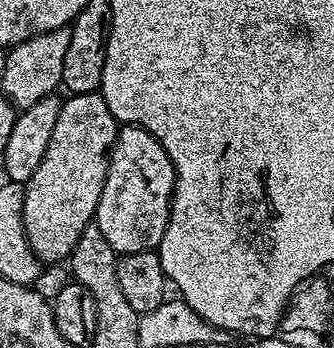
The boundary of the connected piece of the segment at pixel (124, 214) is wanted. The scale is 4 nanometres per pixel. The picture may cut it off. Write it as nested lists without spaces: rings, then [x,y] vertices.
[[[122,125],[118,129],[113,151],[109,153],[109,171],[95,215],[99,232],[103,232],[103,237],[115,253],[120,256],[160,247],[163,232],[167,232],[176,179],[177,174],[163,144],[159,144],[151,132],[142,126]]]

